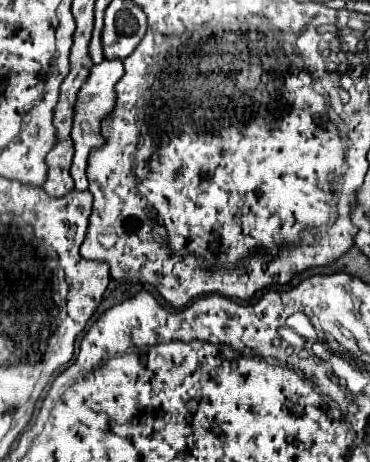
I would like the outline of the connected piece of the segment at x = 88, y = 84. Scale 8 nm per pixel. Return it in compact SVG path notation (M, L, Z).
M104 60L98 66L92 66L90 76L86 78L84 86L78 90L78 98L76 98L76 108L74 108L74 122L72 122L72 142L74 142L74 160L72 160L72 178L76 184L76 190L86 190L88 188L88 180L86 180L86 162L88 162L88 152L94 146L102 146L104 138L100 134L100 122L104 116L110 114L110 110L114 108L114 86L116 82L122 78L124 68L120 60Z

